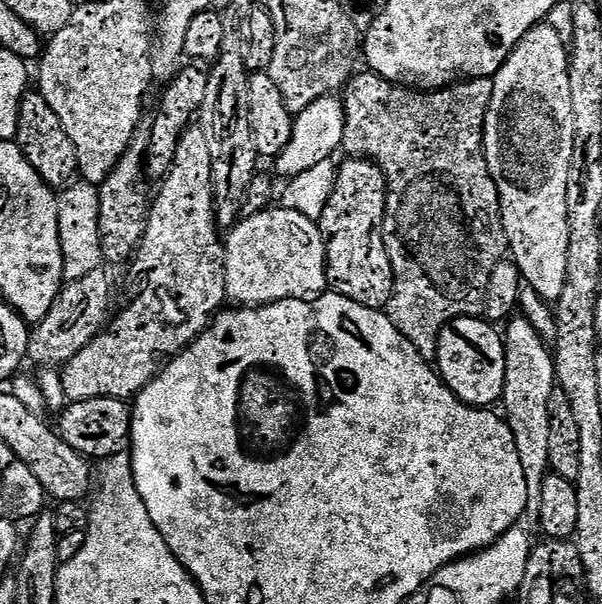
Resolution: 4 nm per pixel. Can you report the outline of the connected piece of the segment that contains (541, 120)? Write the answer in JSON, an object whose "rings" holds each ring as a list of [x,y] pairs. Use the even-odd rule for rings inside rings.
{"rings":[[[544,23],[537,26],[536,29],[531,29],[529,33],[521,39],[519,45],[511,51],[511,54],[507,57],[507,61],[500,66],[499,72],[496,73],[493,78],[494,85],[492,87],[491,102],[487,107],[485,136],[483,139],[483,151],[487,159],[487,170],[499,192],[497,209],[501,214],[501,233],[505,238],[506,248],[507,245],[511,248],[512,255],[510,256],[519,269],[520,278],[522,278],[528,286],[543,285],[543,289],[555,289],[556,286],[563,287],[566,281],[566,261],[568,259],[568,249],[570,245],[570,229],[566,207],[566,183],[568,182],[568,172],[572,169],[571,160],[573,159],[573,143],[575,142],[572,129],[573,103],[569,95],[569,65],[569,49],[565,44],[564,34],[562,37],[562,35],[551,26],[551,23]]]}

